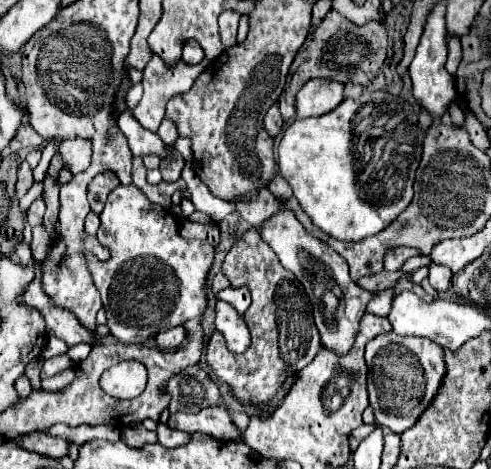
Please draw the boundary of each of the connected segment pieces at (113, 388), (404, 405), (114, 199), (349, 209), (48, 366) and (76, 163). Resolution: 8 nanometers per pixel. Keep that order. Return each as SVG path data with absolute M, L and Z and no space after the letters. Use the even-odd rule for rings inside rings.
M121 362L101 376L101 388L120 400L133 399L145 390L147 370L139 362Z
M395 332L379 334L379 336L375 336L375 340L371 340L367 344L367 348L365 348L365 360L367 360L367 366L369 366L369 380L367 380L369 406L373 408L375 422L379 426L389 428L395 434L403 434L407 428L413 428L415 426L415 422L425 412L425 408L431 404L431 400L435 400L435 396L439 394L443 376L447 372L443 354L445 354L443 348L431 344L431 340L399 336Z
M119 186L107 198L107 204L101 212L101 226L97 230L97 238L103 246L111 250L109 262L99 262L95 256L87 258L87 268L97 286L103 308L107 312L107 326L113 336L123 344L139 344L155 338L161 330L175 328L185 324L187 320L203 314L207 296L205 296L205 280L207 268L213 264L215 248L201 240L187 240L179 234L177 216L153 202L137 186Z
M309 80L297 94L297 120L283 132L279 144L279 174L291 184L293 196L311 216L315 226L337 240L363 240L387 228L411 202L415 170L421 160L425 132L419 128L419 110L401 96L385 90L363 92L357 100L343 100L343 84L335 80Z
M61 354L61 356L53 356L49 360L45 360L43 364L43 370L41 370L41 378L49 378L61 370L65 370L67 366L71 366L71 360L67 354Z
M83 138L63 140L57 146L57 154L61 156L63 168L67 168L73 174L79 174L91 162L91 140L83 140Z

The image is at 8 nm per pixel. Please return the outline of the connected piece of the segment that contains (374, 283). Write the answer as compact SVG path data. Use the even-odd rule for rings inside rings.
M379 272L379 274L373 274L373 276L365 276L365 278L359 278L357 284L359 288L363 290L369 290L369 292L381 292L381 290L387 290L391 288L397 278L399 278L401 272Z

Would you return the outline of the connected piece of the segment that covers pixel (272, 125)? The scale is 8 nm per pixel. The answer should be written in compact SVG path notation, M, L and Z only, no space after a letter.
M273 104L271 108L269 108L269 112L265 114L265 130L267 130L267 134L271 136L271 138L275 138L277 134L279 134L279 130L283 128L283 120L281 120L281 114L279 114L279 106L277 104Z

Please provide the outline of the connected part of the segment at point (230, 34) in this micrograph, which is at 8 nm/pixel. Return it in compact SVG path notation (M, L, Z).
M223 12L219 16L219 34L221 34L221 44L223 48L231 48L233 44L237 44L237 22L239 22L239 14L237 12Z

